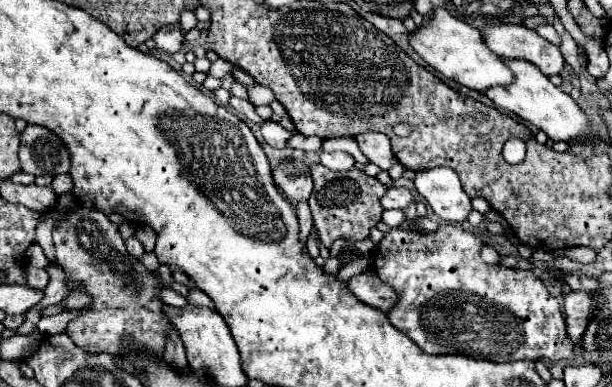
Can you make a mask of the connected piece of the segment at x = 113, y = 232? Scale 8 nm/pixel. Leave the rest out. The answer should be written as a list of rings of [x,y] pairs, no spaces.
[[[79,207],[53,229],[53,243],[63,271],[81,281],[79,291],[93,295],[93,303],[87,307],[91,313],[73,319],[67,335],[87,353],[121,353],[123,337],[131,337],[145,351],[163,357],[165,335],[173,325],[161,311],[163,303],[157,299],[161,289],[155,275],[127,253],[119,227],[101,211]]]

